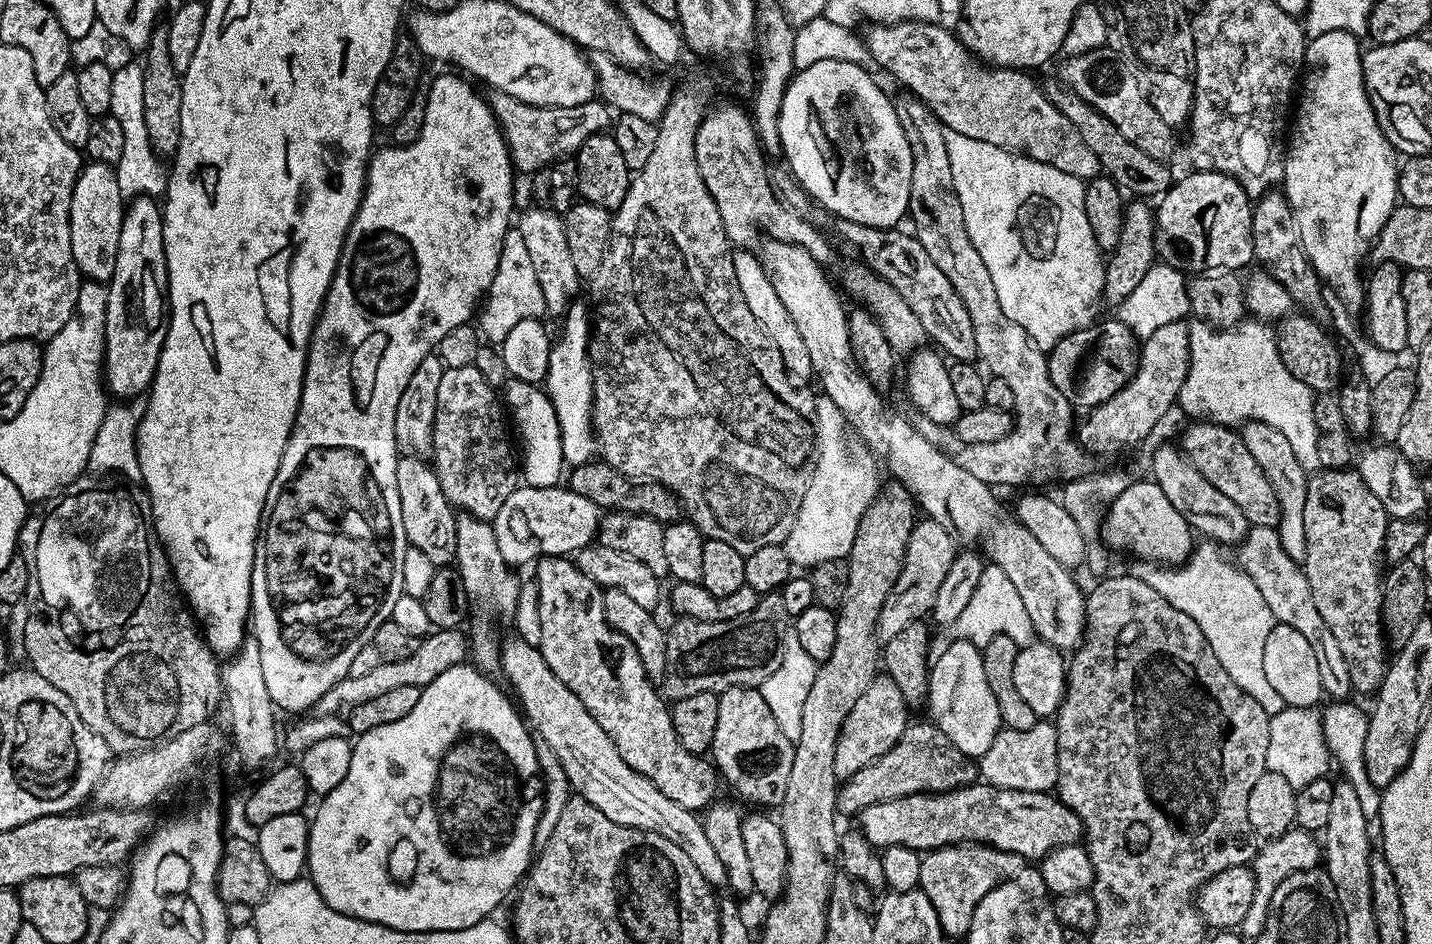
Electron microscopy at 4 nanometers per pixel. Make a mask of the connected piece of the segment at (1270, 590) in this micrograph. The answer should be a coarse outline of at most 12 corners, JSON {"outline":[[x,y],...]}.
{"outline":[[1249,527],[1235,563],[1273,621],[1318,654],[1320,687],[1353,691],[1346,658],[1275,528]]}

